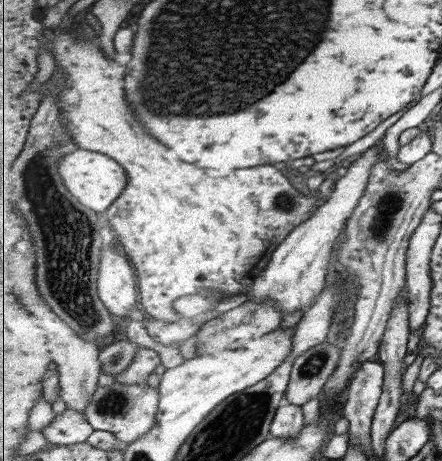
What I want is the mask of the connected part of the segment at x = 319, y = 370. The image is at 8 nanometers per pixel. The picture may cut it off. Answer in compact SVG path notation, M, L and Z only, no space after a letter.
M327 340L303 352L296 359L286 398L291 404L303 406L311 398L320 398L329 377L338 368L341 348L329 344Z

